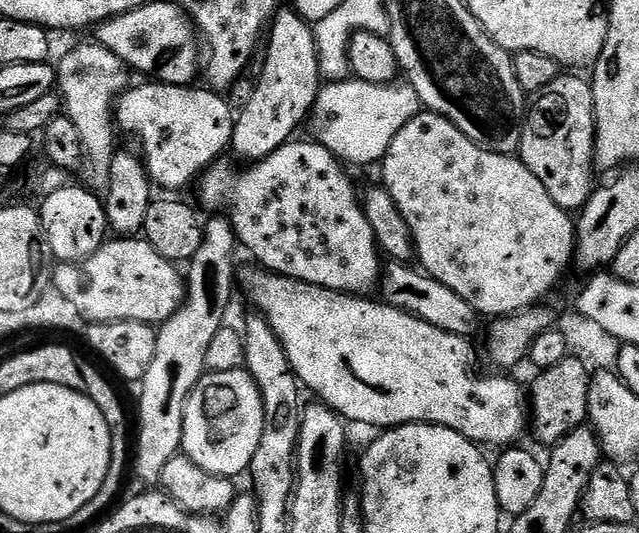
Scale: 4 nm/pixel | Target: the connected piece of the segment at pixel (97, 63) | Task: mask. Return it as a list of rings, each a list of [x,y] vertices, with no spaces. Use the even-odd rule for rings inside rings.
[[[88,40],[84,46],[75,46],[60,62],[57,62],[57,93],[61,99],[62,113],[77,127],[83,145],[82,181],[92,191],[106,191],[109,184],[109,168],[117,153],[115,134],[117,126],[113,121],[113,107],[120,94],[128,89],[129,68],[121,56],[113,56],[109,48]]]

